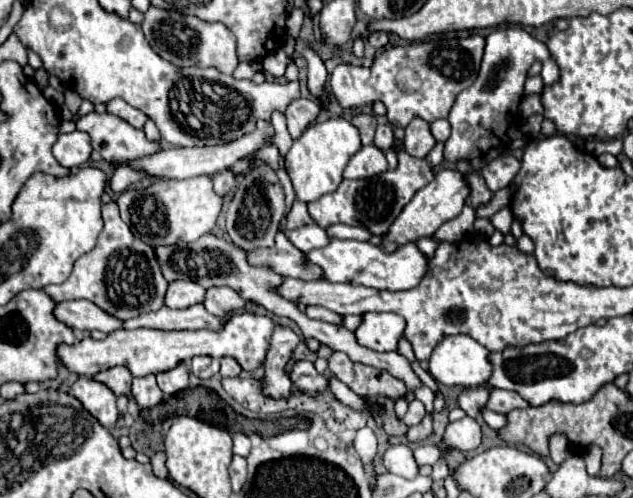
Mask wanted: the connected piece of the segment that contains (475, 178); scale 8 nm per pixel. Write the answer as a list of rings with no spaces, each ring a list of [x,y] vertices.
[[[466,175],[466,179],[468,179],[470,187],[472,187],[472,193],[468,195],[466,205],[470,205],[470,207],[478,209],[478,207],[486,205],[486,203],[494,197],[494,193],[492,193],[492,191],[488,191],[488,185],[484,183],[482,175]]]

